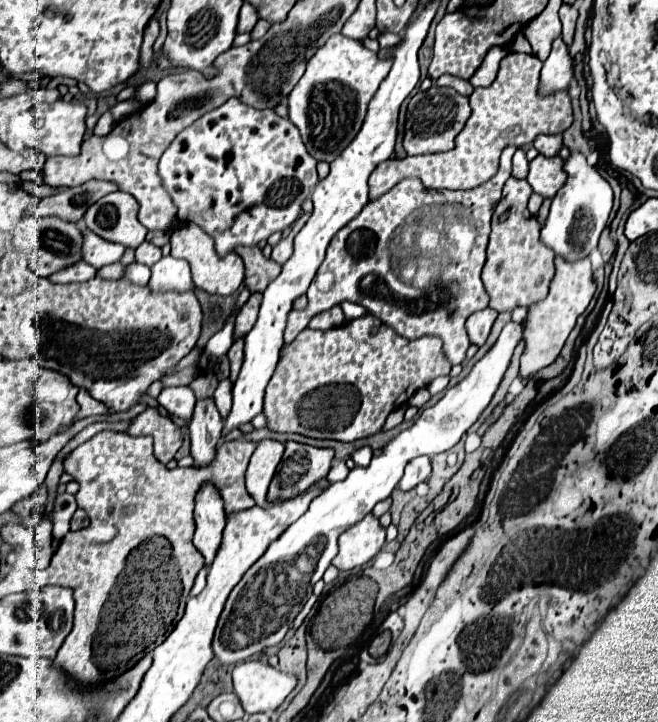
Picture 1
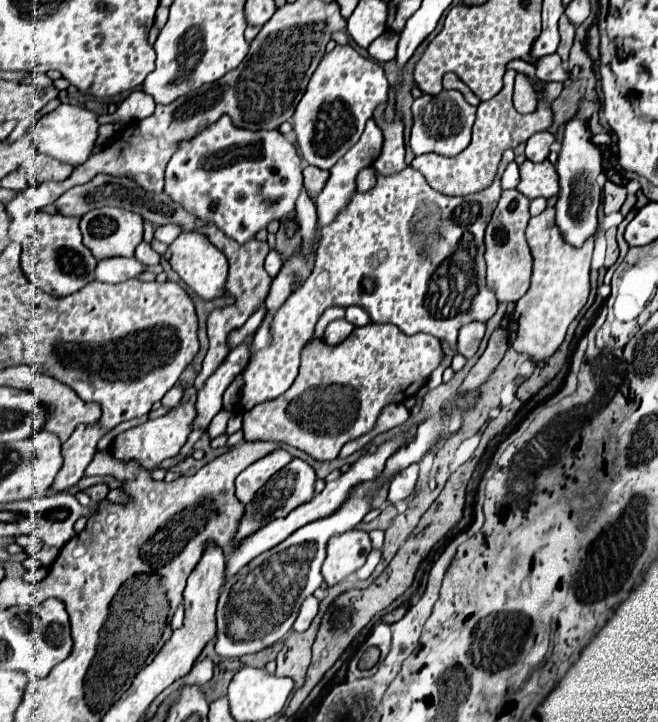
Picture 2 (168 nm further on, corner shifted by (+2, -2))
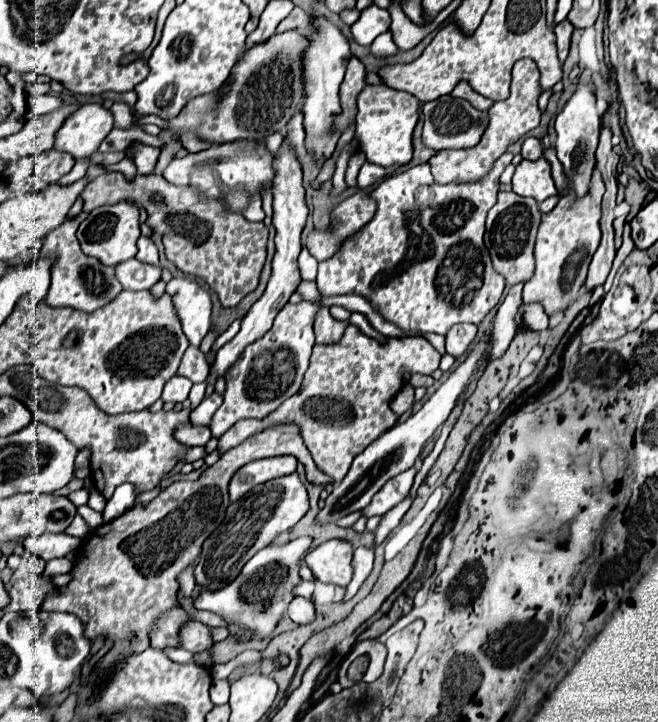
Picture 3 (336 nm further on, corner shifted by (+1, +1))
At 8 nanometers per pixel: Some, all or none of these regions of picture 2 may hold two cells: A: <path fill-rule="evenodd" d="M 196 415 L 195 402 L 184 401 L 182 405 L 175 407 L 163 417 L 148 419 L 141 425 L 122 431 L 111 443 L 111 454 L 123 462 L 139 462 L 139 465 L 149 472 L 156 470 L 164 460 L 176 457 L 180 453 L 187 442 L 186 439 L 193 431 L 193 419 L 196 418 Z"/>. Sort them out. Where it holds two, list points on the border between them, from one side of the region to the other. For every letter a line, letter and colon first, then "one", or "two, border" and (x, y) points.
A: one

